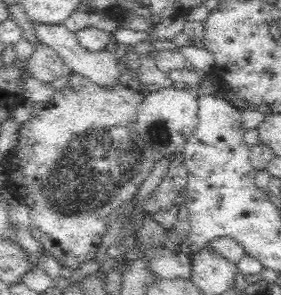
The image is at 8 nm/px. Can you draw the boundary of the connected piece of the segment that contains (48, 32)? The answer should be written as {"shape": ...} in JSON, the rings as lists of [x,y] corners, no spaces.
{"shape":[[[32,21],[34,36],[50,48],[56,50],[60,54],[60,58],[64,60],[65,66],[69,71],[75,71],[82,77],[87,77],[90,81],[96,85],[102,85],[110,89],[116,79],[120,77],[120,70],[118,70],[118,64],[116,64],[116,55],[118,43],[116,38],[112,35],[108,44],[108,49],[100,51],[98,53],[88,53],[84,49],[81,49],[76,40],[76,34],[69,31],[63,24],[54,23],[40,23],[39,21]]]}

